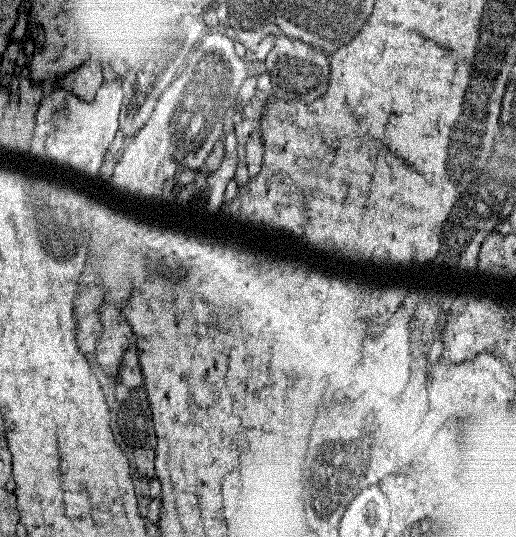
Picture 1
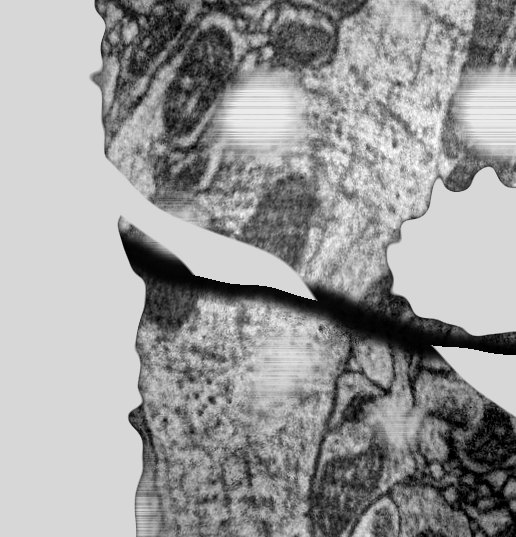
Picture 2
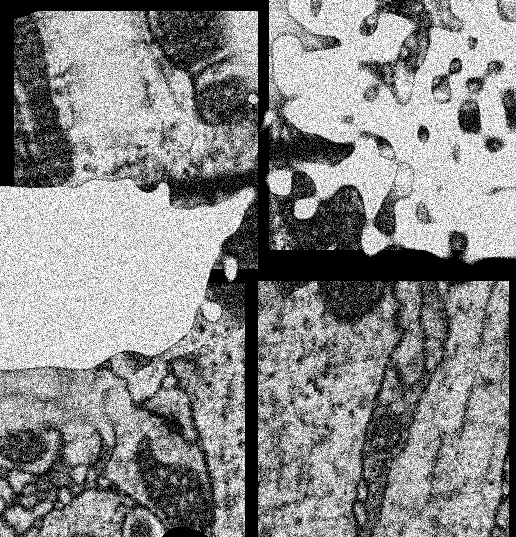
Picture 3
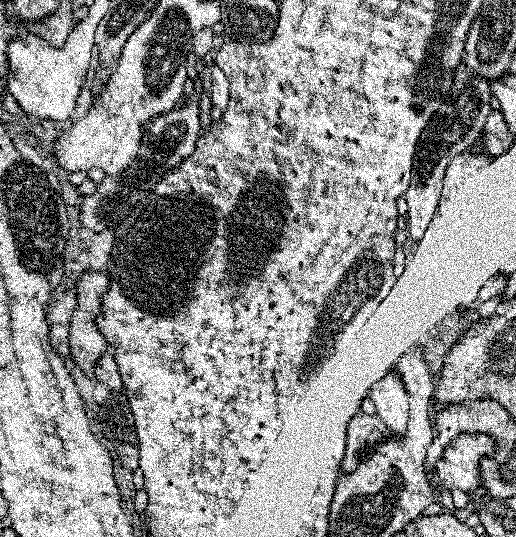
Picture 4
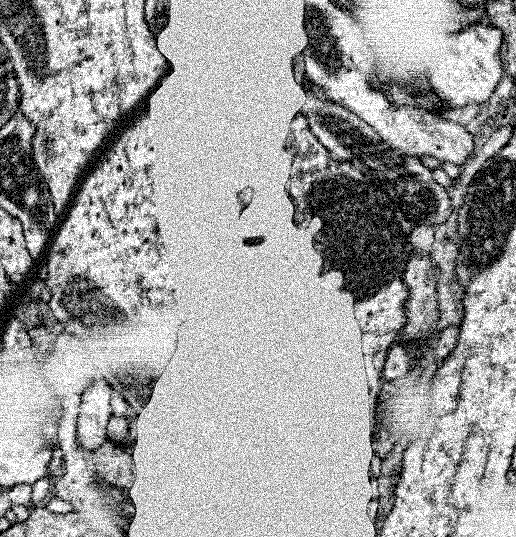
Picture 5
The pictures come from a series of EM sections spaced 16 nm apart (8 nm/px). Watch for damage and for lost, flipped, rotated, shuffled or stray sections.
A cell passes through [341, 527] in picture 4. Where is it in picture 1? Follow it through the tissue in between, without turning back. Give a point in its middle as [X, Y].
[355, 444]

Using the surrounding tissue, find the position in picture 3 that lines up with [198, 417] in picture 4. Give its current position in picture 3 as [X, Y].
[308, 423]

